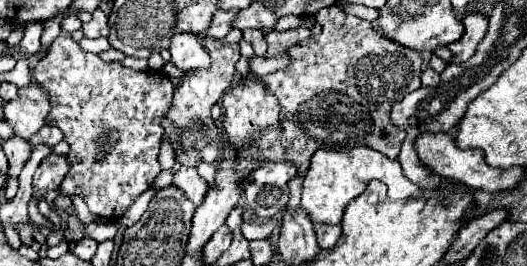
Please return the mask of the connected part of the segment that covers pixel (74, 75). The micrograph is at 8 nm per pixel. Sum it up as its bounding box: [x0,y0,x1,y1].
[33,32,173,220]

